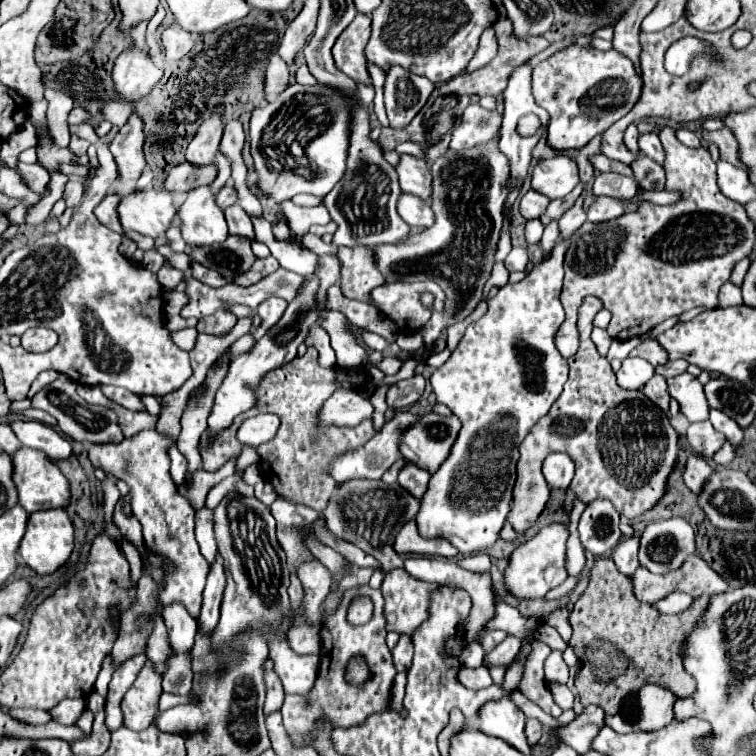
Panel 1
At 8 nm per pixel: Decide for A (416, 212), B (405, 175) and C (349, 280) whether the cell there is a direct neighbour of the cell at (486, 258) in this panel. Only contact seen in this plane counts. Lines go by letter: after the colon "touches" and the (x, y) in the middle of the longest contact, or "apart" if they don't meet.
A: touches (433, 223)
B: touches (431, 184)
C: touches (377, 266)

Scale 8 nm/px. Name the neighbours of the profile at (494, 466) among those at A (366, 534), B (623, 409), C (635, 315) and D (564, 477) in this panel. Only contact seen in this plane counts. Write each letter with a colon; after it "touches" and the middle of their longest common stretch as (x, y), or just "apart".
A: touches (417, 511)
B: touches (526, 436)
C: touches (562, 307)
D: apart

